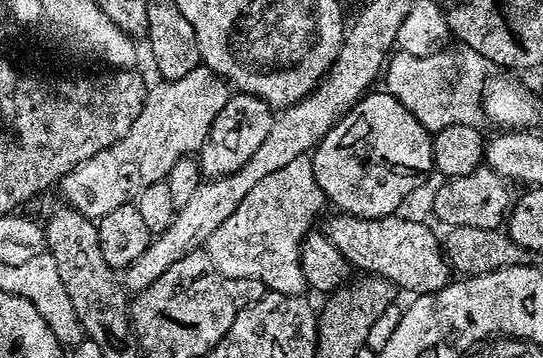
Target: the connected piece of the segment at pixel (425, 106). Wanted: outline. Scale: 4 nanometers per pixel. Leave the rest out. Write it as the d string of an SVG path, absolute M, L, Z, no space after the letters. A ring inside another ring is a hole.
M449 47L441 48L439 51L435 53L428 53L424 57L419 57L418 55L410 55L409 53L401 53L399 51L393 52L391 56L389 56L386 62L386 68L382 73L382 82L384 81L383 88L390 95L394 95L397 99L399 99L402 104L407 107L412 114L414 114L419 121L428 128L429 131L435 131L437 129L445 129L446 127L450 127L451 125L475 125L477 127L483 126L483 121L485 117L486 121L486 105L484 105L480 100L484 97L484 84L488 81L488 72L490 72L490 66L488 61L482 55L478 55L478 51L474 51L473 49L465 49L463 47L455 47L456 49L448 49Z

